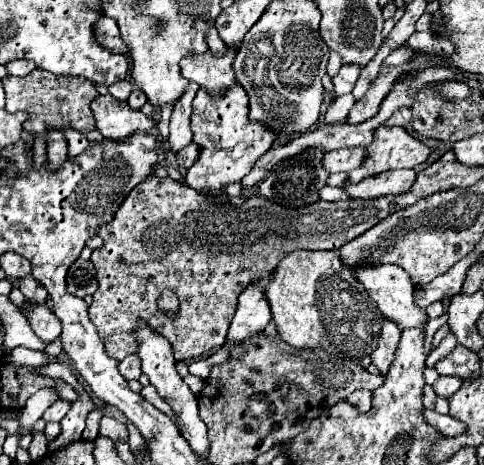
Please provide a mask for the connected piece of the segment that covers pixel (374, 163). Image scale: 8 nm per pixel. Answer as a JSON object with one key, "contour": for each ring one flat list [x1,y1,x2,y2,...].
{"contour":[[382,126,374,130,374,140,366,148,366,160,360,168,348,174,352,184,364,180,366,176,380,174,396,168,416,168,424,164,430,156,430,148,412,138,400,126]]}

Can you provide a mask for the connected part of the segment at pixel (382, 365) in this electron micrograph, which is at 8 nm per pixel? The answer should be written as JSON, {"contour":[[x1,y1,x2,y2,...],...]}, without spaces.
{"contour":[[384,320,382,332,380,332,380,338,378,338,378,346,376,346,376,350,370,354,372,362,378,366,378,370,380,370,384,376,388,374,388,366,390,366,390,362,394,360,394,352,396,352,398,340,400,340,400,330,398,330,398,326,396,326,392,320]]}

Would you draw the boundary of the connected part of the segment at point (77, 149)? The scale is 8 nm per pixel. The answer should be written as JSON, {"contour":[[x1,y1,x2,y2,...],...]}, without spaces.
{"contour":[[69,125,64,127,64,134,66,134,66,140,68,140,68,156,74,156,74,154,80,154,86,146,88,146,88,140,86,136,74,132,74,128]]}

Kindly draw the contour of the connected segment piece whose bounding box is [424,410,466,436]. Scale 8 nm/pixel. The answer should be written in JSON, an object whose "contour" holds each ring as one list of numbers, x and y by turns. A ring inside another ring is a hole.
{"contour":[[424,410,424,416,426,416,426,422,430,422,434,426,434,430,440,432,442,436,456,436,466,430,466,426,462,422,452,420,450,416,442,416,434,410]]}

